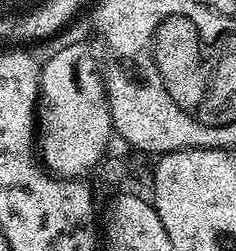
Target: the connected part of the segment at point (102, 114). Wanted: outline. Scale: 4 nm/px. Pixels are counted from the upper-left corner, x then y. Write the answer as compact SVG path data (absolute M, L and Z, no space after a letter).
M70 43L62 47L47 63L43 62L38 76L37 126L40 128L40 159L51 175L59 179L82 179L93 172L107 158L106 146L115 134L110 116L110 103L106 99L106 84L101 70L86 71L86 47Z

